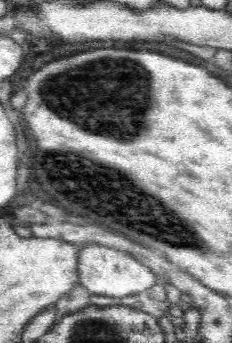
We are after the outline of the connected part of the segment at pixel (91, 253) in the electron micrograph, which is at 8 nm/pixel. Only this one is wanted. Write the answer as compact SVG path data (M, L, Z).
M83 242L76 253L76 271L79 272L80 284L92 295L105 297L129 297L143 294L157 283L156 274L149 267L127 252L117 247L102 245L99 242Z

